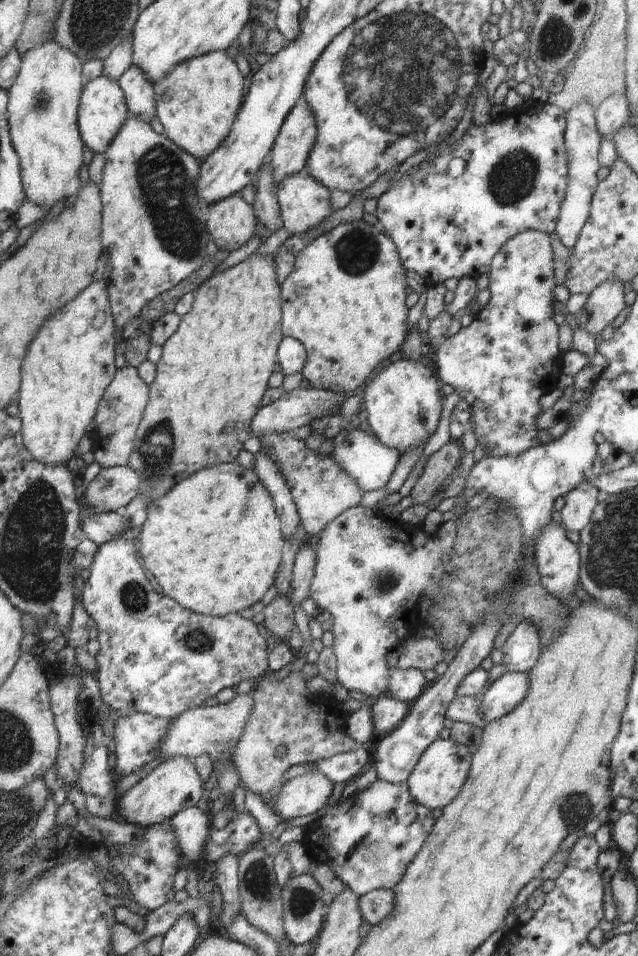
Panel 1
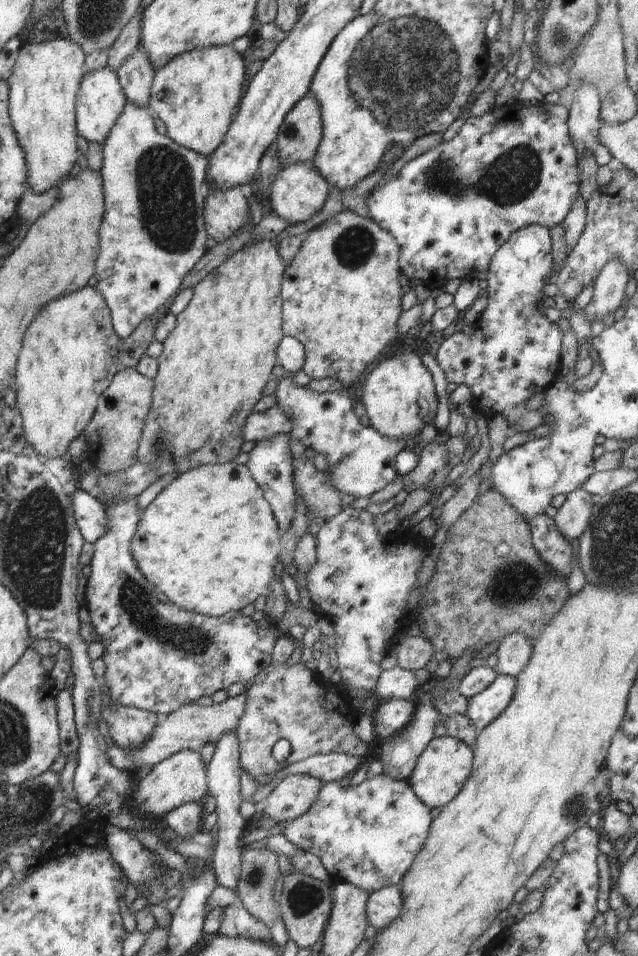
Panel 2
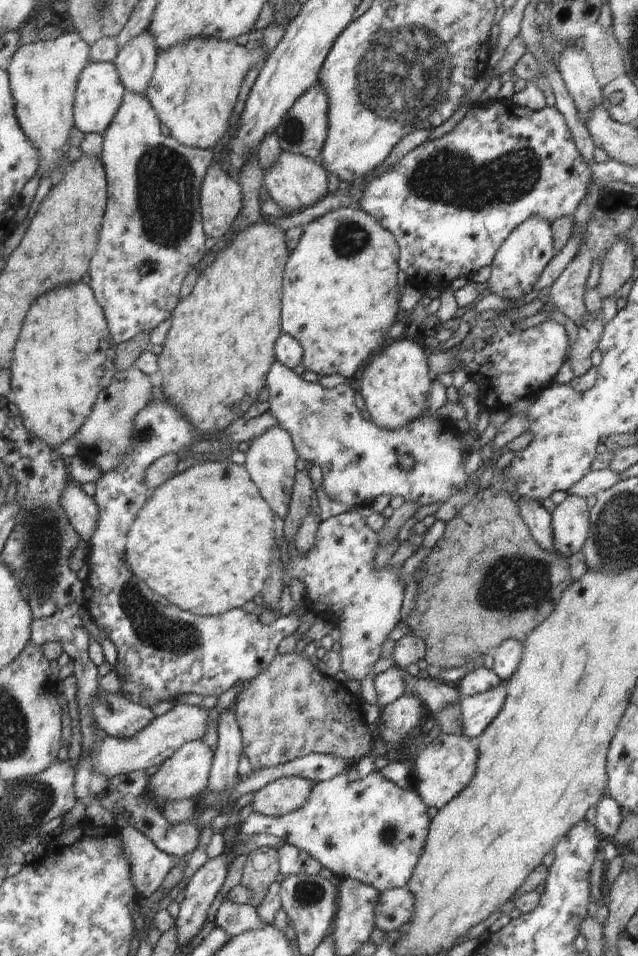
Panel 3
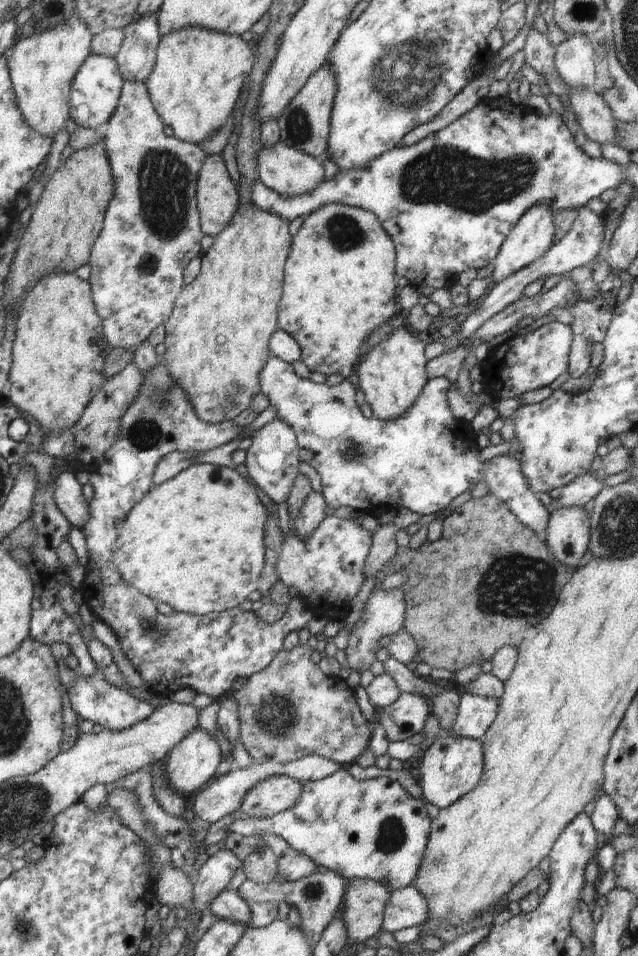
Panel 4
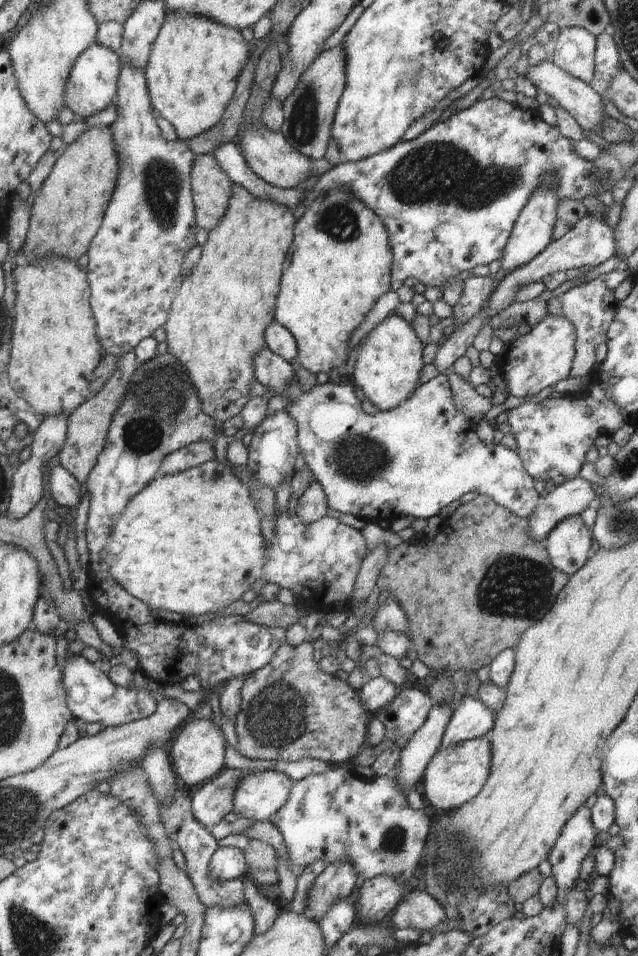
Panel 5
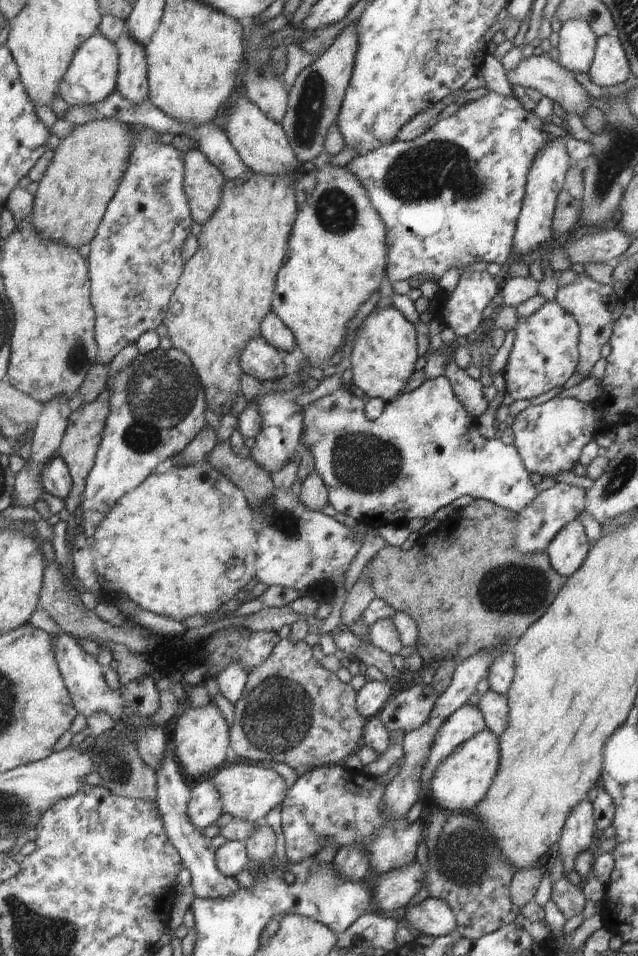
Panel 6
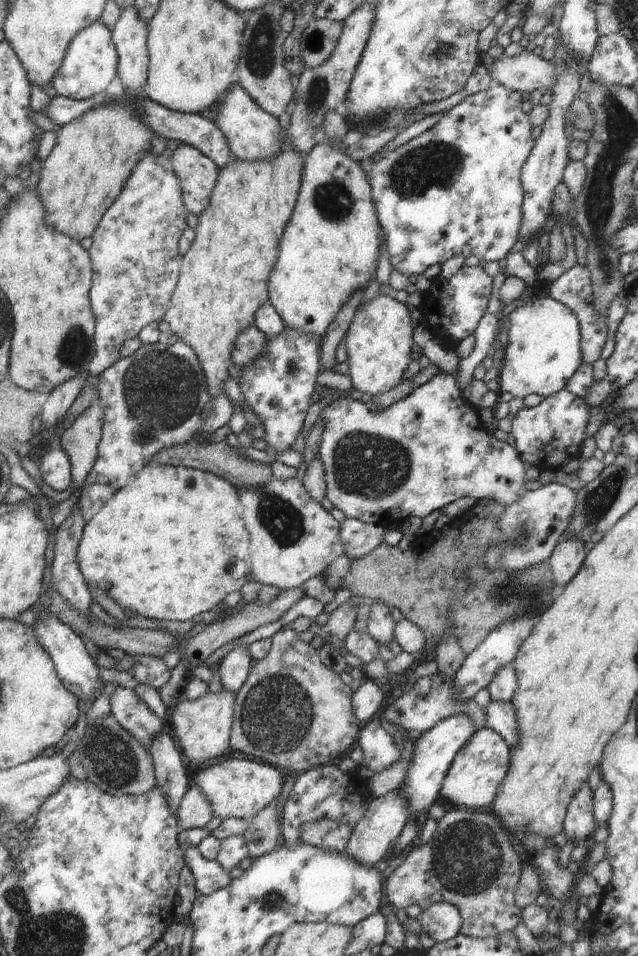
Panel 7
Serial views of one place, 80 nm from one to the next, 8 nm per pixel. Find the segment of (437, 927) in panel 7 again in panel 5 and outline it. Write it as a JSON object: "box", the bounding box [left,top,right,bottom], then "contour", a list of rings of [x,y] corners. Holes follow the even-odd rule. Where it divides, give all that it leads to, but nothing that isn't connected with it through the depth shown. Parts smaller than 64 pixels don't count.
{"box":[392,887,449,932],"contour":[[[410,887],[404,894],[404,900],[396,904],[395,914],[392,914],[392,926],[397,929],[412,928],[419,932],[430,932],[443,921],[449,920],[446,910],[430,894],[418,892]]]}

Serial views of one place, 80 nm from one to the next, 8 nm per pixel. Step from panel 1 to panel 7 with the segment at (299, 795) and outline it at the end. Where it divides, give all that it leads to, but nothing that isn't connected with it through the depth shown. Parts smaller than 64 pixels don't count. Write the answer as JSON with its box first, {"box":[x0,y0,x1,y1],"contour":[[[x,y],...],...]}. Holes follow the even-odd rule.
{"box":[194,759,284,820],"contour":[[[229,759],[198,770],[194,776],[196,786],[208,798],[213,814],[223,820],[227,817],[246,820],[256,817],[258,812],[274,803],[283,790],[284,774],[267,763]]]}

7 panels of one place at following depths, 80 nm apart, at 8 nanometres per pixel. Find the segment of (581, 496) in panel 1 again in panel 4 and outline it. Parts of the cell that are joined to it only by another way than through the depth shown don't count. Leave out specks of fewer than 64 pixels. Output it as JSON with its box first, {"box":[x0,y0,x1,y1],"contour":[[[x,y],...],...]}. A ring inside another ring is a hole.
{"box":[543,508,590,569],"contour":[[[558,508],[549,516],[543,541],[554,560],[562,566],[578,569],[590,548],[590,514],[582,508]]]}

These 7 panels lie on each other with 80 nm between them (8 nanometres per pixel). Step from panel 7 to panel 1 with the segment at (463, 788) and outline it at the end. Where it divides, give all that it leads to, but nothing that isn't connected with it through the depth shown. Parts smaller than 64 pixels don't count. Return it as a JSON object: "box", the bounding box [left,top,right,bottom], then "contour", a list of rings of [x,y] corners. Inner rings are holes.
{"box":[405,738,471,811],"contour":[[[438,738],[424,750],[424,755],[420,756],[415,770],[410,774],[405,784],[418,804],[426,806],[430,811],[437,808],[444,809],[460,794],[468,777],[470,766],[471,753],[466,746],[455,742],[452,738],[447,740]]]}

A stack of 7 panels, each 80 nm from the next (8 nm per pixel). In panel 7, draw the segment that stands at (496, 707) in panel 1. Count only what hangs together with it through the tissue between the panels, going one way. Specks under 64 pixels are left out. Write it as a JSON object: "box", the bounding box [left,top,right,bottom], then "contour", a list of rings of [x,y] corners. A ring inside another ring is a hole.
{"box":[400,713,476,819],"contour":[[[457,713],[438,722],[431,730],[417,738],[410,766],[404,782],[400,785],[401,791],[407,796],[409,802],[409,816],[416,815],[422,819],[431,806],[440,801],[441,785],[444,776],[447,776],[448,768],[451,767],[452,760],[476,732],[476,726],[470,716],[466,713]]]}

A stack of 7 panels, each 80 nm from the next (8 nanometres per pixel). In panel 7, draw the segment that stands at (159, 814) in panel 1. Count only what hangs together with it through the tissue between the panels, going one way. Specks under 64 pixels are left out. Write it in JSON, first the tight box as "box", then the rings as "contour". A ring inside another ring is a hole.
{"box":[170,688,235,768],"contour":[[[224,688],[217,694],[209,692],[205,698],[176,704],[170,720],[178,738],[178,746],[182,750],[182,757],[189,767],[202,768],[206,762],[222,757],[229,750],[234,704],[235,695]]]}

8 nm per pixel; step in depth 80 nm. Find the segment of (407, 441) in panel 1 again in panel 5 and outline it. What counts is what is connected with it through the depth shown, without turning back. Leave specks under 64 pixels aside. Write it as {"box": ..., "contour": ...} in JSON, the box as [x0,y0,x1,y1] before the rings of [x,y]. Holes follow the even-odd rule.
{"box":[351,312,425,412],"contour":[[[392,312],[364,338],[351,377],[378,412],[392,410],[419,388],[420,370],[425,366],[422,356],[422,343],[411,324]]]}

